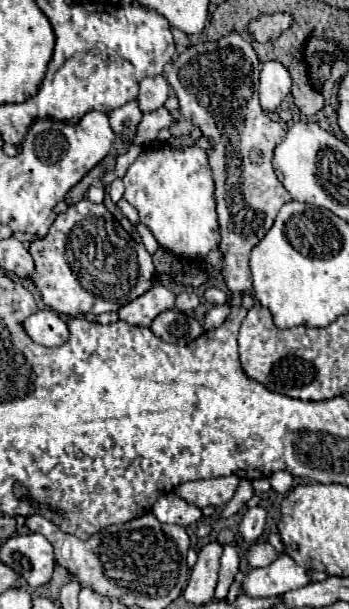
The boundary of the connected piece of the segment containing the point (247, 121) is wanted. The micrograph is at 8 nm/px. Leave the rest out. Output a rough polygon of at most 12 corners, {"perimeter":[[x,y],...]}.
{"perimeter":[[237,33],[167,75],[211,143],[221,273],[253,289],[249,253],[291,201],[271,165],[261,63]]}

